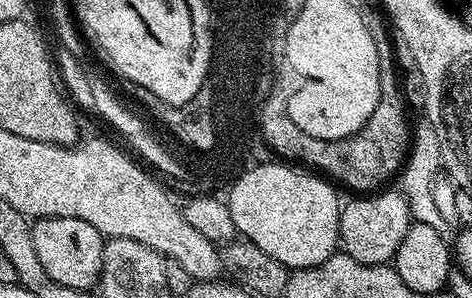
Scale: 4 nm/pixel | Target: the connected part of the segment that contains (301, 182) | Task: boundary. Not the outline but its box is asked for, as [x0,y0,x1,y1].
[231,163,343,271]

